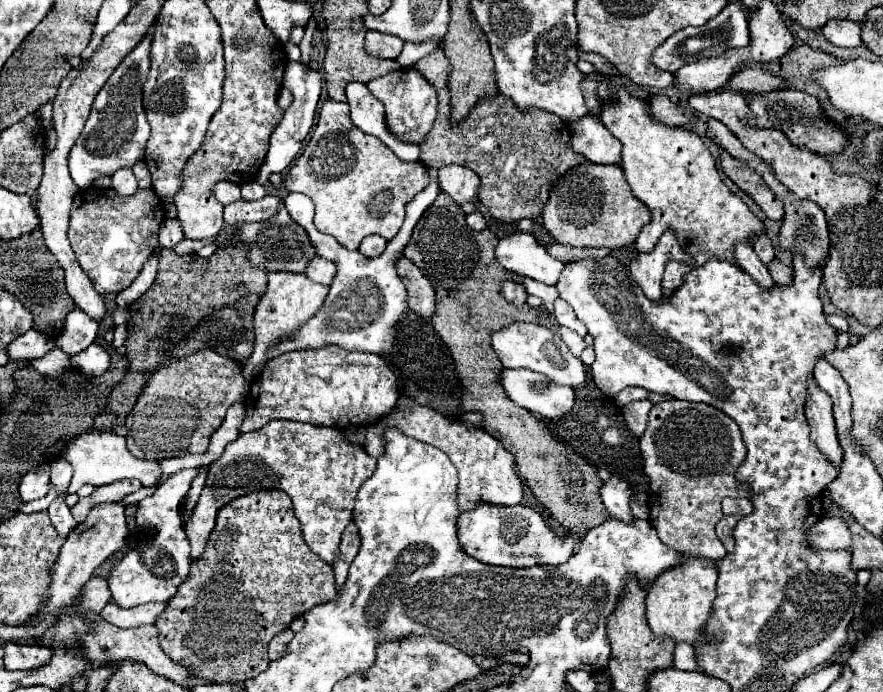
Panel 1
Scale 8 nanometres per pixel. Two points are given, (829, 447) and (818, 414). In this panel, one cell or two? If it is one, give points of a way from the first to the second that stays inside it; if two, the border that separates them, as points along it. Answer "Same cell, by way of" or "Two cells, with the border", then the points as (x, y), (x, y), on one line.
Same cell, by way of (822, 431)

